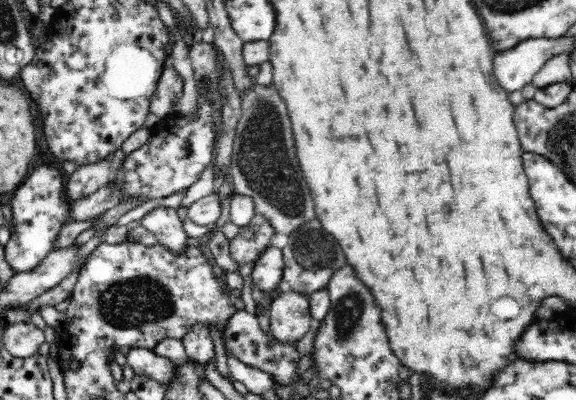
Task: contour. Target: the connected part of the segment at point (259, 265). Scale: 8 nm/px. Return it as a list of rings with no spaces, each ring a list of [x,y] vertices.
[[[268,246],[253,264],[251,280],[260,290],[268,293],[276,288],[285,288],[282,280],[284,274],[282,249]]]

